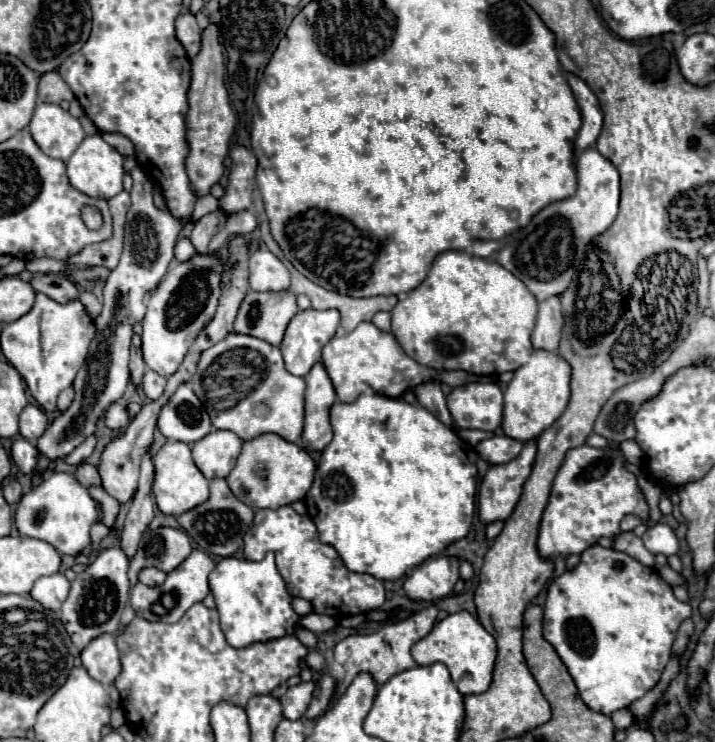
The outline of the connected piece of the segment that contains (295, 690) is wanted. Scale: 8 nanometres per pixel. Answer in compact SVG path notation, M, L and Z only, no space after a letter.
M300 682L288 688L286 694L280 698L284 716L290 720L300 720L308 710L308 704L312 700L312 690L314 690L314 682Z

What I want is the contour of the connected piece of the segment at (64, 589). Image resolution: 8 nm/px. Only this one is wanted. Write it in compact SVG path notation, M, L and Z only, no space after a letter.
M62 572L50 574L50 576L42 576L34 582L34 588L30 590L30 596L34 600L38 600L42 606L46 606L48 610L60 610L62 602L68 596L68 588L70 582L66 580L66 576Z

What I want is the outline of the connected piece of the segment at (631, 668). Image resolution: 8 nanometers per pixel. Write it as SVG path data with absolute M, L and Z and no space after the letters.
M590 546L582 552L580 562L572 570L566 570L550 584L544 606L544 638L566 664L584 704L594 712L610 714L626 708L656 686L670 660L678 626L690 618L690 614L690 604L676 600L672 588L654 568L642 566L638 560L612 548Z

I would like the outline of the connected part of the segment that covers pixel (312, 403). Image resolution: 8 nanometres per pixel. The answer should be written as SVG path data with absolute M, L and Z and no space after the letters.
M316 364L306 376L306 420L302 446L306 450L322 452L332 438L330 426L330 406L336 402L336 392L322 364Z

